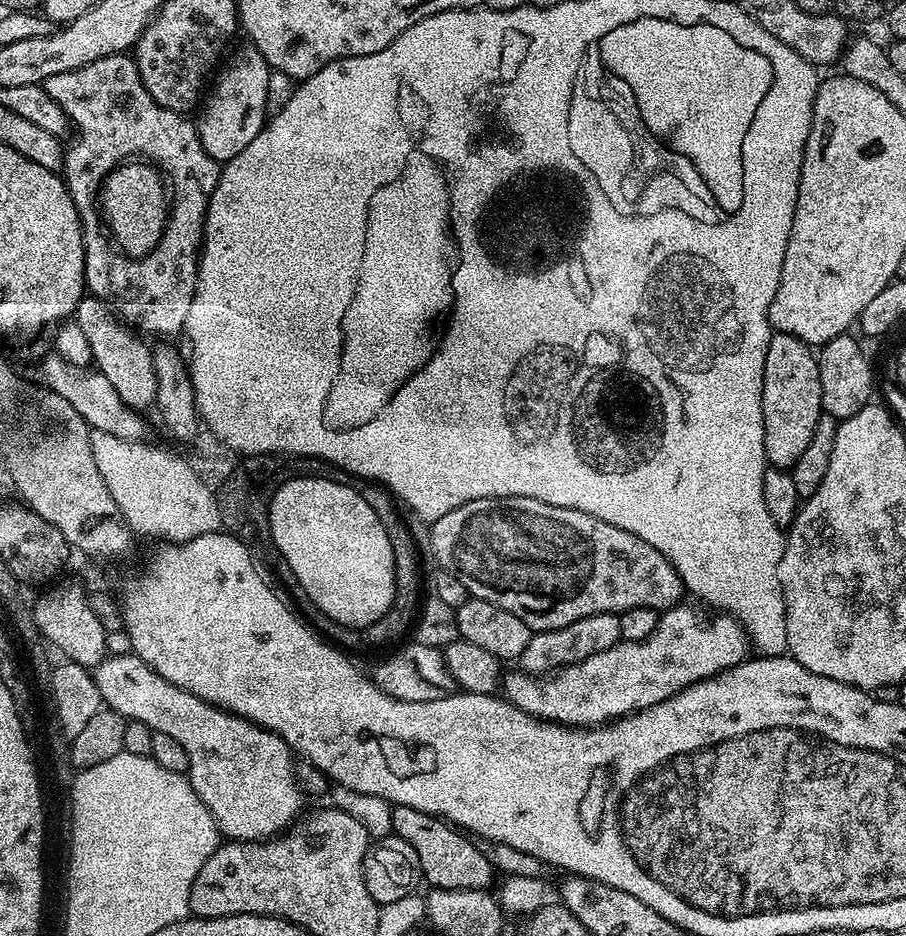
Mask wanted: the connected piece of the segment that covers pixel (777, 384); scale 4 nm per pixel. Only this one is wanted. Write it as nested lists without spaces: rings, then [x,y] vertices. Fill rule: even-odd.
[[[773,331],[764,363],[762,378],[762,414],[764,415],[764,458],[773,468],[791,469],[798,462],[814,435],[814,428],[822,413],[822,378],[820,362],[813,345],[802,342],[794,334]]]

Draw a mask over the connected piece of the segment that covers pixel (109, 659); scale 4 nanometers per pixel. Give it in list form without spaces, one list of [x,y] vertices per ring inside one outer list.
[[[108,654],[94,668],[101,701],[112,711],[122,714],[125,720],[137,720],[150,726],[153,732],[171,734],[175,740],[182,742],[188,759],[186,775],[191,780],[198,798],[202,798],[202,802],[215,818],[216,827],[221,833],[229,841],[271,840],[272,837],[291,829],[301,815],[300,807],[306,801],[306,796],[297,780],[298,764],[294,759],[294,753],[284,739],[246,718],[236,716],[226,708],[218,708],[198,698],[185,688],[166,682],[166,678],[162,678],[162,674],[158,674],[149,664],[142,662],[140,656],[127,655]]]

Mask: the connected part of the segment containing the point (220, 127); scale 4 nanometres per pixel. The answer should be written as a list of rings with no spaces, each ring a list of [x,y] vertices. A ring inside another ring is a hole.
[[[245,46],[228,65],[226,64],[223,65],[224,73],[215,77],[216,85],[214,80],[199,109],[200,120],[195,121],[196,133],[203,149],[219,164],[227,163],[246,146],[250,146],[250,142],[258,138],[270,116],[266,94],[271,71],[266,58],[262,58],[256,48]]]

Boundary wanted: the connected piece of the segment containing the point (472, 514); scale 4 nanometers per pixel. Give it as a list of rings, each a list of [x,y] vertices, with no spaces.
[[[487,496],[466,502],[450,510],[450,514],[442,514],[442,518],[431,521],[430,528],[432,528],[432,556],[437,560],[435,563],[457,576],[462,586],[468,588],[469,597],[494,602],[494,606],[502,606],[502,610],[510,610],[510,614],[522,618],[522,622],[526,622],[526,626],[530,626],[533,633],[558,630],[562,626],[570,626],[570,622],[578,622],[594,614],[607,612],[619,614],[626,610],[634,610],[634,606],[650,606],[656,612],[662,613],[667,608],[675,608],[686,596],[682,578],[676,573],[672,563],[661,552],[654,550],[654,546],[650,546],[650,542],[642,542],[642,538],[630,534],[630,530],[618,530],[618,526],[610,526],[610,522],[602,522],[594,518],[594,514],[582,514],[582,510],[552,506],[529,496]]]

